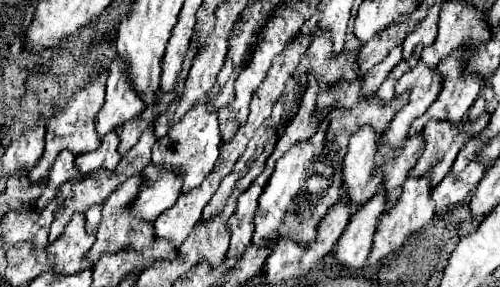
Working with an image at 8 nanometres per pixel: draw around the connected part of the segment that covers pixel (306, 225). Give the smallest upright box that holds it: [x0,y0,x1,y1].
[252,123,350,245]

